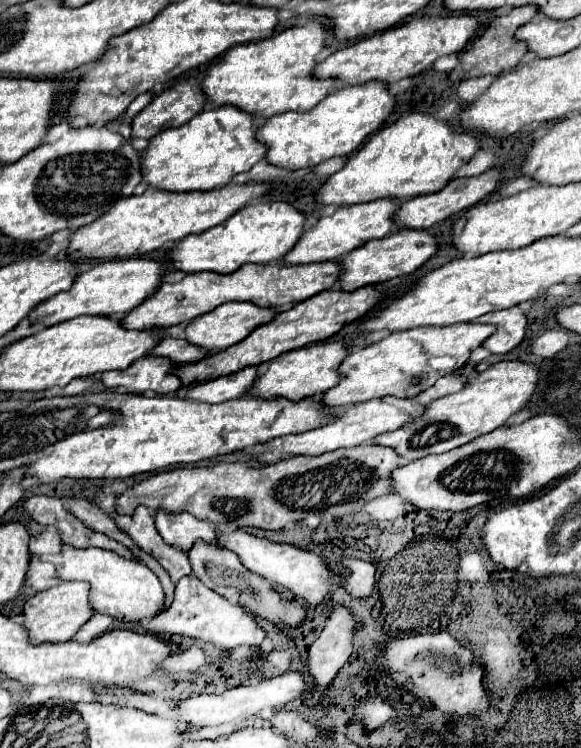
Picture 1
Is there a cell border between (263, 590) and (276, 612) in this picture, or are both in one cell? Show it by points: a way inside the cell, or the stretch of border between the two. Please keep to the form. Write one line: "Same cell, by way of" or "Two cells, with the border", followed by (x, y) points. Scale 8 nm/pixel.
Same cell, by way of (266, 601)

